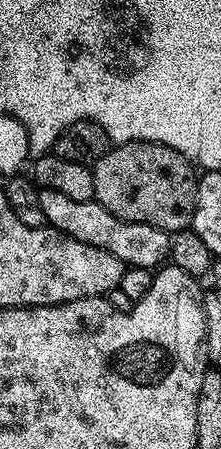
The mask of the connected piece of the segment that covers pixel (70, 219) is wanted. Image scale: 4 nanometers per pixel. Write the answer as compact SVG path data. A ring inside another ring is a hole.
M43 189L40 191L40 204L47 226L74 237L74 241L82 241L86 245L106 249L106 253L114 253L114 257L121 259L128 267L156 269L170 256L172 235L169 232L158 229L154 225L122 221L114 217L114 213L107 211L101 203L73 201L63 193L54 193L54 189Z

